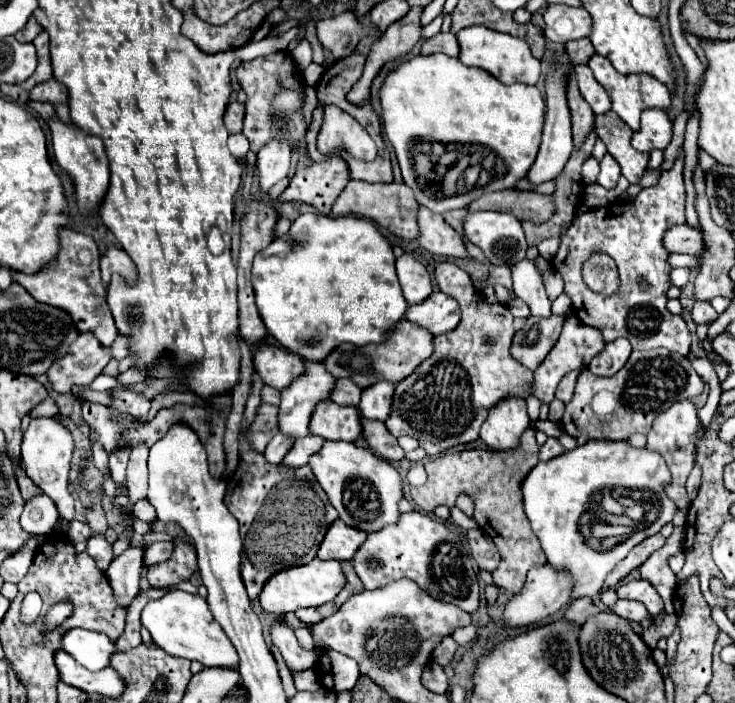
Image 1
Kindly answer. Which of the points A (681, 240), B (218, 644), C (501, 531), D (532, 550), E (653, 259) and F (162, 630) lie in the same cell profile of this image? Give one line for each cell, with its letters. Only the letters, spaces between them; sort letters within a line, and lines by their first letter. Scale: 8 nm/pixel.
A
B F
C D
E

